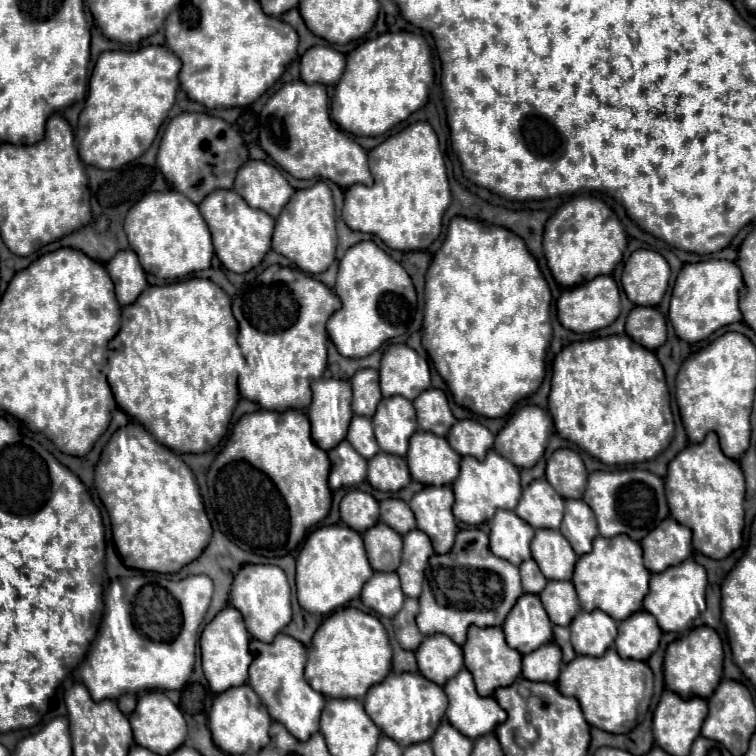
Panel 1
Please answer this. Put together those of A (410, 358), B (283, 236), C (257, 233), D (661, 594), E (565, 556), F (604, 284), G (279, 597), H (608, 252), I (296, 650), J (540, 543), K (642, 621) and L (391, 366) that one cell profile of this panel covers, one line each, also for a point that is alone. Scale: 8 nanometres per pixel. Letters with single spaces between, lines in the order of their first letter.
A L
B
C
D
E J
F
G
H
I
K

